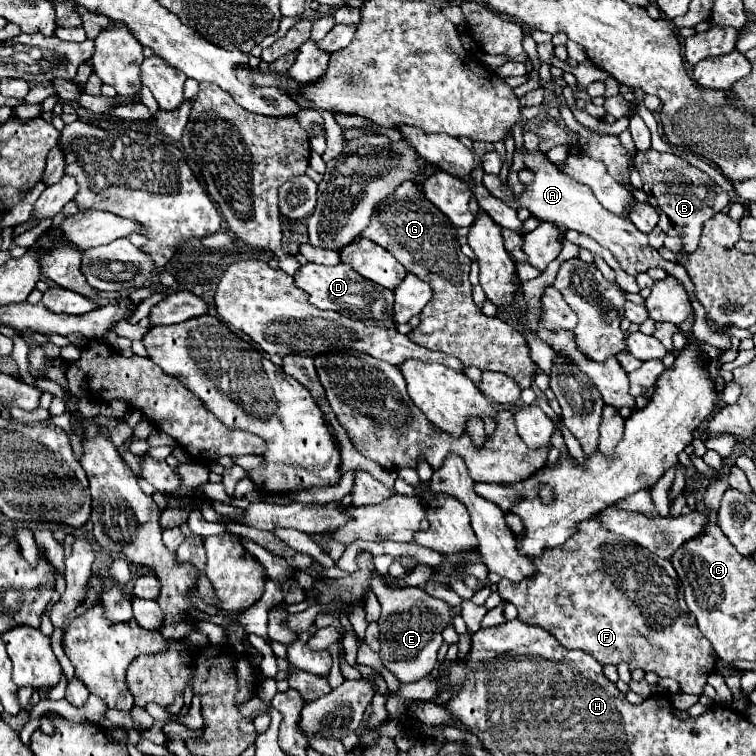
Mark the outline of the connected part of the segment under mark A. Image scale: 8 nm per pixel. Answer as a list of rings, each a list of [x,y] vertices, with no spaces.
[[[523,147],[523,157],[525,157],[525,169],[533,173],[533,183],[525,185],[525,191],[517,197],[513,195],[513,189],[509,187],[507,181],[501,181],[499,177],[495,175],[489,175],[485,173],[483,177],[483,185],[489,189],[489,193],[493,193],[493,197],[499,197],[501,201],[505,201],[509,207],[513,209],[519,209],[519,207],[525,207],[531,211],[533,217],[541,219],[541,221],[553,221],[553,223],[561,223],[565,225],[567,229],[575,229],[591,239],[595,239],[599,245],[603,245],[605,249],[609,249],[613,253],[613,257],[619,261],[621,269],[629,275],[639,275],[639,273],[645,273],[647,269],[651,267],[661,267],[665,269],[668,274],[672,274],[678,279],[684,286],[694,311],[695,322],[693,326],[693,333],[700,341],[707,344],[716,346],[722,350],[729,350],[732,346],[731,340],[718,333],[711,332],[711,329],[706,324],[706,312],[703,306],[697,301],[694,294],[694,285],[684,269],[679,264],[666,261],[649,245],[649,239],[645,233],[641,233],[629,219],[623,219],[623,217],[617,217],[613,213],[609,213],[599,201],[597,197],[593,195],[593,191],[579,183],[579,181],[573,181],[573,177],[561,173],[545,153],[541,151],[527,151]]]

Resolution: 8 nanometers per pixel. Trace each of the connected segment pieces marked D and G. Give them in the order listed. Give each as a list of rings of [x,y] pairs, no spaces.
[[[307,263],[295,275],[295,283],[305,293],[309,293],[309,301],[319,309],[339,311],[345,317],[355,317],[369,325],[383,325],[383,327],[395,325],[393,323],[393,291],[383,289],[377,283],[371,283],[369,279],[361,277],[353,267],[345,263],[335,267]]]
[[[401,183],[397,191],[373,211],[369,227],[359,233],[357,239],[371,239],[381,245],[409,273],[431,285],[433,297],[421,311],[421,325],[409,333],[409,339],[427,349],[453,355],[461,363],[475,365],[481,371],[501,371],[509,375],[519,389],[533,385],[537,365],[529,355],[525,337],[499,317],[485,317],[473,303],[469,283],[471,259],[461,253],[457,229],[449,225],[449,219],[439,209],[433,209],[433,205],[425,201],[419,185]]]

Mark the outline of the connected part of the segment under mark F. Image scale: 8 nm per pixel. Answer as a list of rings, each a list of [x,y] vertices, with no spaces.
[[[589,519],[579,525],[577,533],[559,547],[547,549],[543,557],[533,559],[537,573],[519,585],[501,579],[499,597],[513,603],[519,609],[519,621],[549,631],[565,649],[581,649],[593,655],[601,665],[627,663],[629,669],[641,667],[653,671],[659,677],[671,677],[679,683],[683,693],[701,695],[707,685],[707,677],[715,671],[717,655],[711,643],[705,641],[697,629],[695,617],[689,613],[685,601],[681,601],[681,581],[669,559],[657,557],[647,549],[641,549],[625,537],[617,537],[601,527],[601,521]]]

